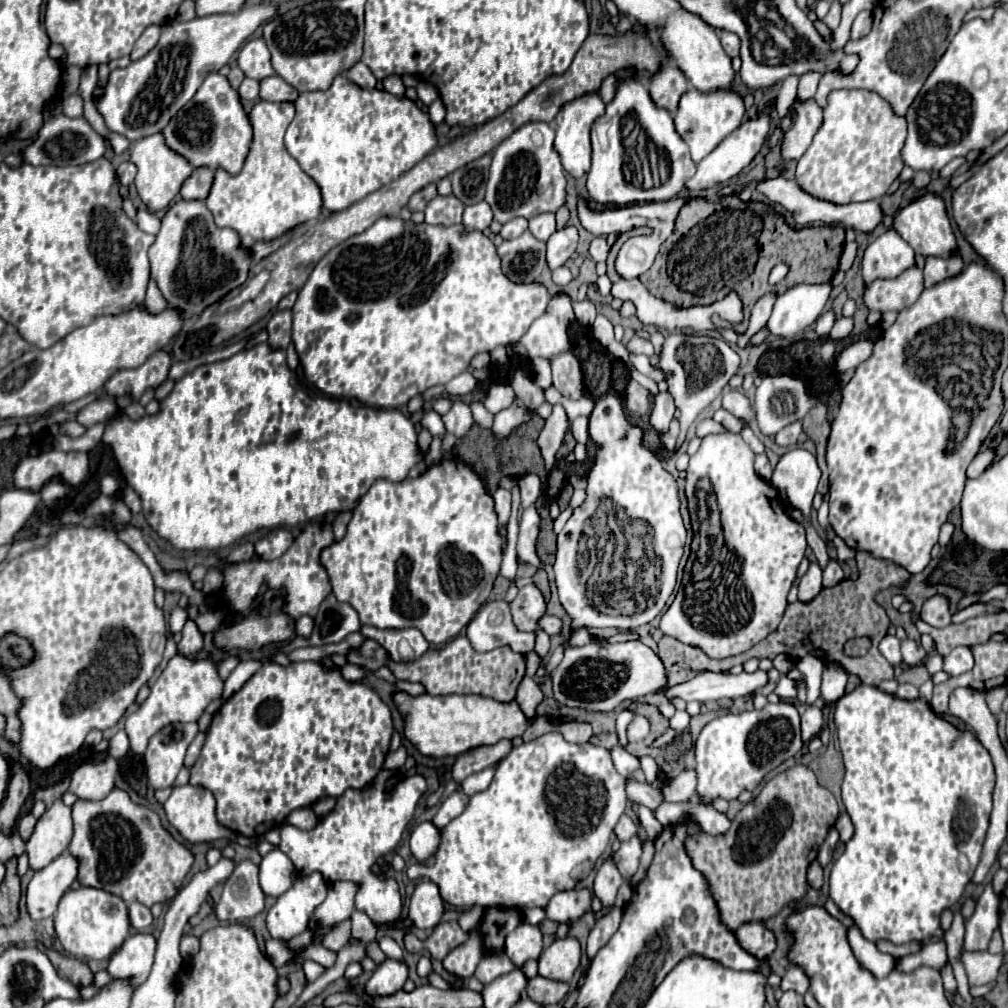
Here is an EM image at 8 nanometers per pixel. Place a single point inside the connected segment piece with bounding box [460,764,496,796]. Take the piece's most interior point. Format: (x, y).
(477, 782)

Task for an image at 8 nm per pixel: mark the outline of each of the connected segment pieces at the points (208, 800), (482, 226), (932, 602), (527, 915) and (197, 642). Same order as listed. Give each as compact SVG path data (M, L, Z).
M174 786L170 798L164 802L164 810L168 816L168 822L188 840L188 842L212 842L218 838L226 838L228 836L228 828L220 826L214 814L216 808L216 800L212 796L212 792L208 792L206 788L200 786Z
M486 202L464 208L464 216L462 216L464 232L486 230L490 226L490 222L492 222L492 210L490 210L490 206Z
M934 596L924 602L920 610L920 620L934 628L946 628L950 624L950 608L944 596Z
M543 908L526 909L522 911L522 919L525 923L537 925L546 918Z
M188 620L182 630L182 640L178 642L178 654L192 658L198 650L202 650L202 634L198 632L196 624L192 620Z

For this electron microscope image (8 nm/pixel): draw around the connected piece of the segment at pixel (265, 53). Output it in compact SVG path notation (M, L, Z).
M262 38L250 40L244 44L238 56L238 66L248 78L254 78L254 80L264 80L268 76L274 76L274 68L270 62L270 50Z

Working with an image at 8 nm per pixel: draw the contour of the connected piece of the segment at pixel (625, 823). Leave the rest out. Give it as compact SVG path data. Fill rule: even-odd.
M624 814L624 816L618 820L618 824L616 824L614 832L616 832L616 838L618 838L620 842L630 840L630 838L636 834L636 824L634 824L634 822Z

